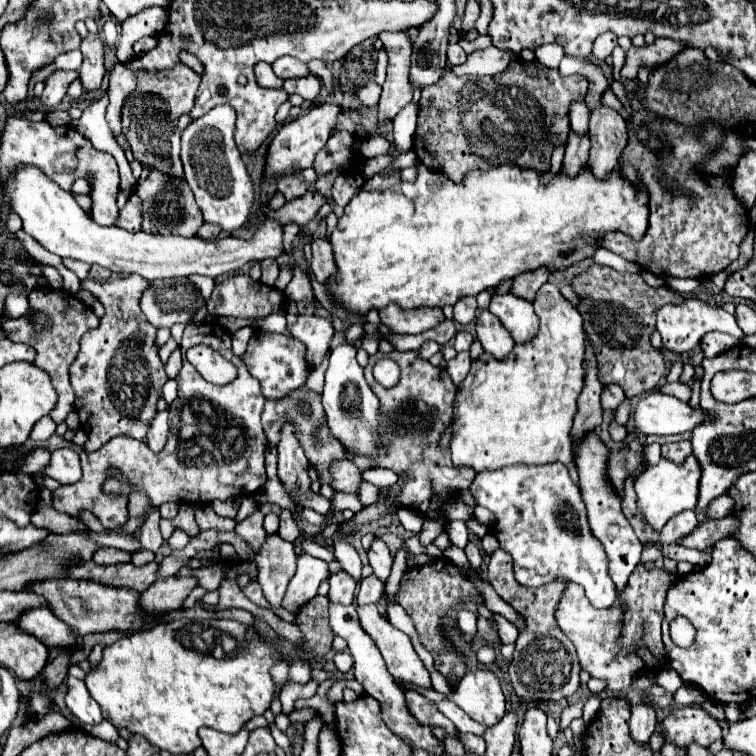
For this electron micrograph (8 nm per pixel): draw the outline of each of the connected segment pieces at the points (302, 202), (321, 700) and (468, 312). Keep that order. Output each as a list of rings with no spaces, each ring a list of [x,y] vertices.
[[[308,191],[304,197],[300,199],[294,199],[294,201],[288,201],[282,209],[278,211],[270,211],[268,207],[264,207],[264,213],[266,217],[272,217],[272,219],[280,219],[284,225],[288,221],[296,221],[298,225],[306,225],[308,221],[312,221],[320,207],[326,203],[326,197],[320,195],[318,191]]]
[[[333,679],[322,682],[313,697],[296,701],[295,709],[313,708],[324,717],[327,723],[333,722],[335,720],[335,706],[327,700],[326,694],[334,683]]]
[[[464,297],[454,305],[454,321],[460,325],[470,323],[476,317],[476,297]]]

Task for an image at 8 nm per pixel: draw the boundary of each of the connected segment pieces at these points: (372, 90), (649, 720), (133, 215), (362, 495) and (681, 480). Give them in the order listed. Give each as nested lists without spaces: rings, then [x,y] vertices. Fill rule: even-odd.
[[[371,80],[366,86],[352,93],[362,104],[369,108],[377,106],[382,88]]]
[[[636,703],[632,705],[632,717],[630,717],[630,733],[636,743],[648,743],[650,735],[656,729],[656,707],[650,703]]]
[[[132,193],[124,205],[124,209],[120,209],[116,227],[122,227],[126,231],[140,231],[140,199],[136,199],[136,193]]]
[[[362,481],[362,485],[360,485],[360,493],[358,493],[358,499],[360,499],[366,507],[368,507],[368,505],[376,505],[376,503],[380,501],[380,487]]]
[[[694,455],[686,457],[686,461],[680,465],[662,457],[654,467],[648,467],[644,471],[644,475],[640,475],[634,481],[634,487],[638,493],[638,507],[642,509],[646,521],[648,521],[648,527],[652,527],[654,531],[660,531],[672,515],[676,515],[684,509],[696,509],[698,493],[700,493],[700,489],[698,489],[700,477],[702,477],[702,469]]]

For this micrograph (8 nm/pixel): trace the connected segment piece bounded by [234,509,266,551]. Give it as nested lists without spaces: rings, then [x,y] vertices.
[[[256,509],[242,523],[238,523],[236,529],[234,529],[242,539],[246,539],[252,545],[254,551],[258,551],[260,549],[260,543],[264,543],[264,539],[266,539],[266,531],[262,527],[262,519],[264,519],[262,511]]]

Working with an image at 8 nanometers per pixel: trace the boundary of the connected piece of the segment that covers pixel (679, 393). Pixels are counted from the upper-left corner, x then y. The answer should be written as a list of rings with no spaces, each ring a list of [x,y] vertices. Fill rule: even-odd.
[[[666,383],[662,389],[660,389],[662,393],[668,393],[668,395],[674,395],[674,397],[678,397],[678,399],[682,399],[682,401],[686,401],[686,385],[684,383]]]

